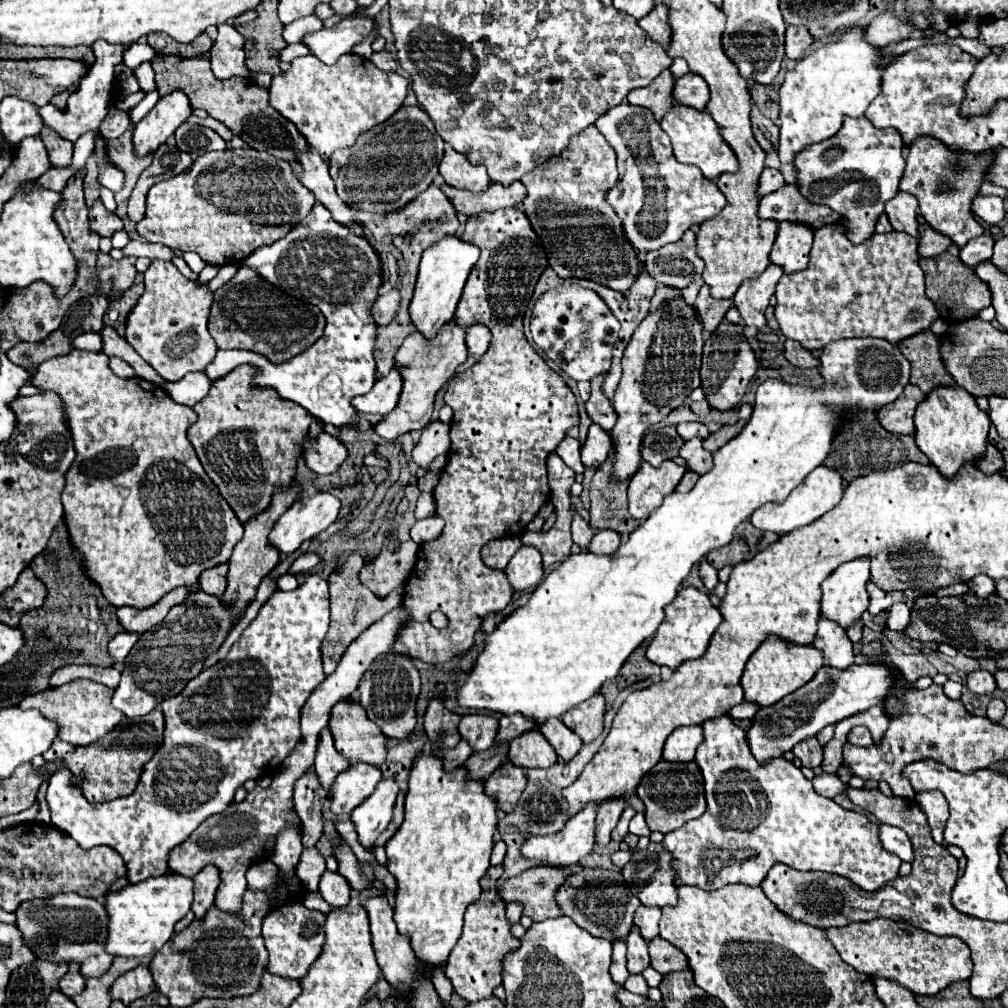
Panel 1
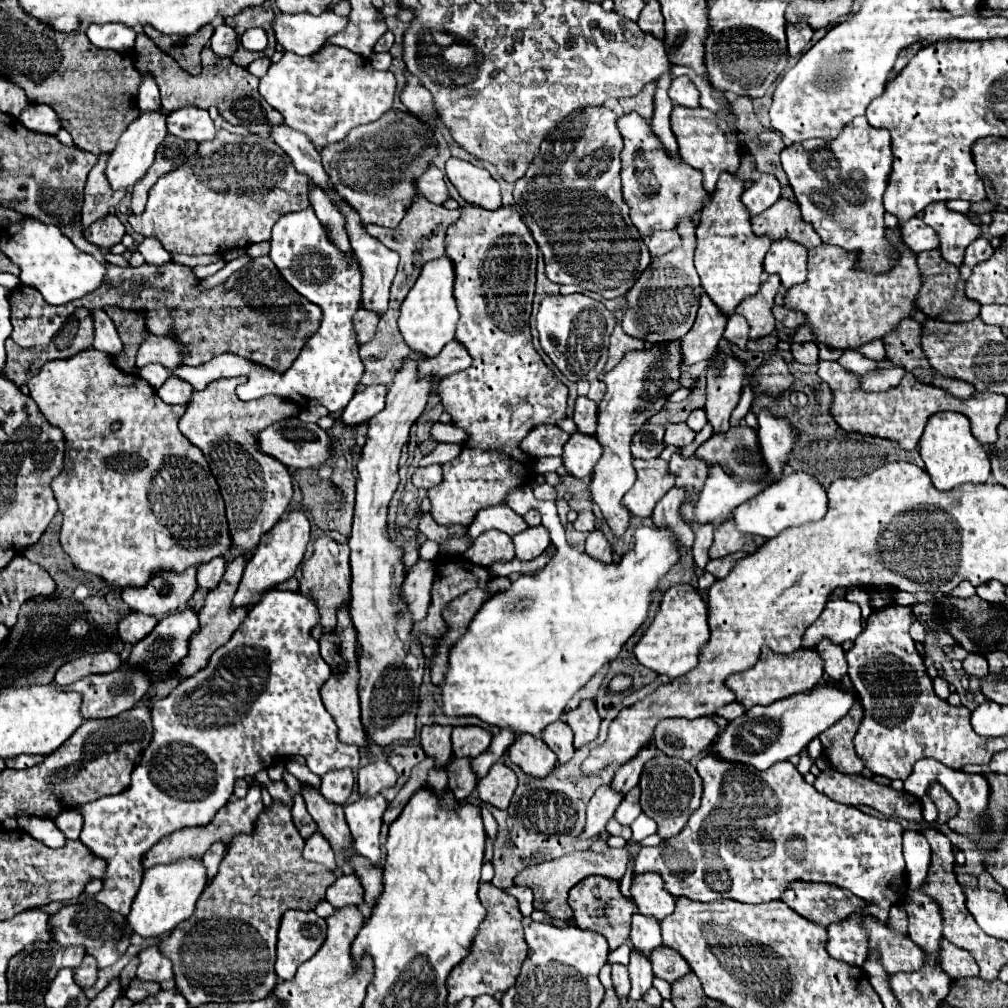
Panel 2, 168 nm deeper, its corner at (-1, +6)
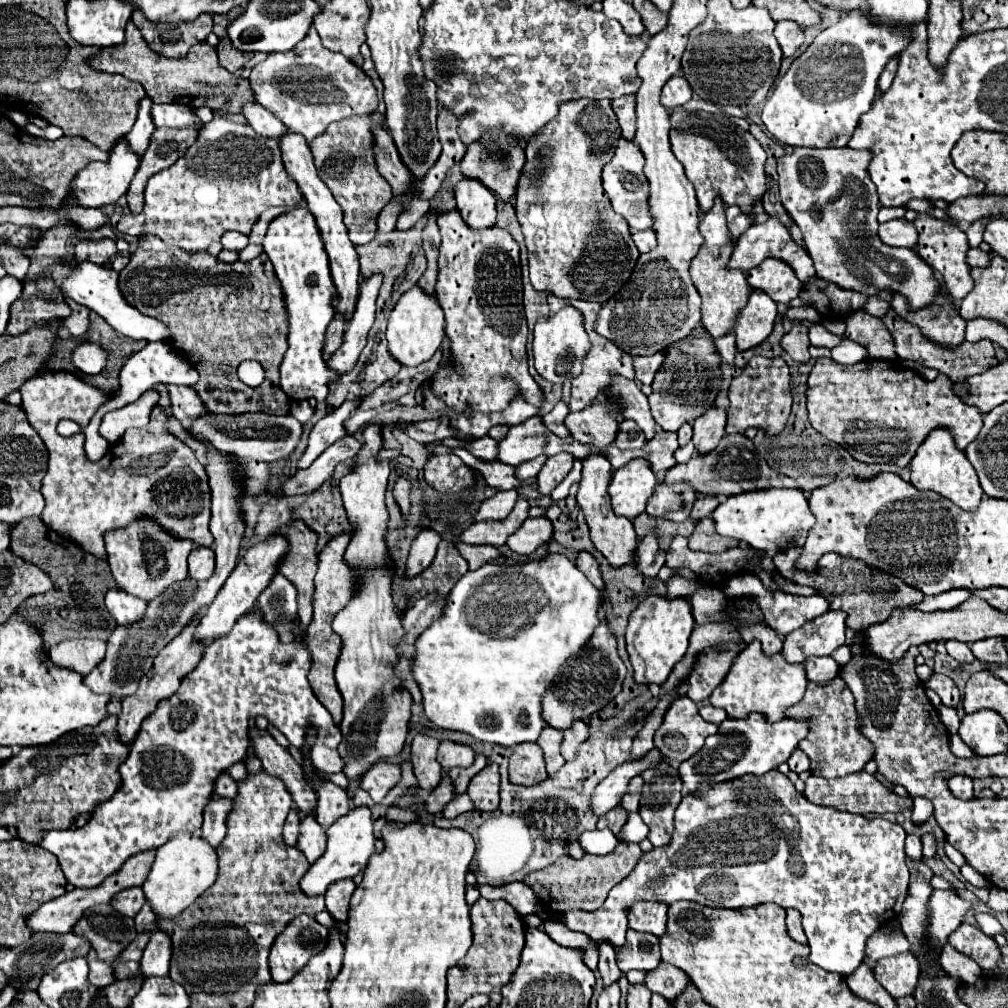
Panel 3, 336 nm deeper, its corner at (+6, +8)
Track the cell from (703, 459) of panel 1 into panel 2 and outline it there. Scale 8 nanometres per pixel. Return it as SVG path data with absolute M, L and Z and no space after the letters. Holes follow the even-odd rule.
M678 448L670 460L670 472L676 474L676 486L686 488L686 500L688 500L702 488L708 474L708 464L696 456L684 458L682 448Z

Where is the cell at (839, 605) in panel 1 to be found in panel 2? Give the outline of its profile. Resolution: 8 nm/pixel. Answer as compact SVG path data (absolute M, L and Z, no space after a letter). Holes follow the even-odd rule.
M832 596L820 618L806 630L802 648L814 648L822 638L830 638L836 644L844 640L854 640L862 632L860 606L848 602L844 596Z

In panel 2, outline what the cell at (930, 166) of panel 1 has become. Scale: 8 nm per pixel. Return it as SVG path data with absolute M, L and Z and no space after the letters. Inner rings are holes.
M944 200L926 206L924 222L936 230L944 260L954 266L962 266L964 250L980 236L980 226L974 224L966 214L950 210Z

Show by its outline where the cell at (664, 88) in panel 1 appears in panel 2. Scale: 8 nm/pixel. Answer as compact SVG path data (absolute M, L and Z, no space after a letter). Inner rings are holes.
M650 82L648 86L644 86L644 90L640 90L640 94L636 94L632 98L622 98L620 104L622 104L624 112L638 112L646 120L652 120L652 94L654 94L654 90L656 90L656 82Z

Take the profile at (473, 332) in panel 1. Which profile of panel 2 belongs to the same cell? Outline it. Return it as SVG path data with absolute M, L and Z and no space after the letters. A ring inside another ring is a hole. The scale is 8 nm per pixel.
M452 340L436 358L426 358L424 362L420 362L418 372L420 372L420 376L434 374L436 378L440 378L440 376L448 376L452 372L460 372L460 370L468 368L470 364L472 364L472 356L464 348L464 344Z

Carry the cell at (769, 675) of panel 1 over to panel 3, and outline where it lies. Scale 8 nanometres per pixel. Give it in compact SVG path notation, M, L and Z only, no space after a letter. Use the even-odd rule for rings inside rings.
M751 642L733 662L727 678L709 696L711 706L723 708L729 718L745 718L753 712L763 714L771 722L783 720L785 710L797 704L805 694L807 678L803 664L787 664L781 654L765 656L759 642Z

